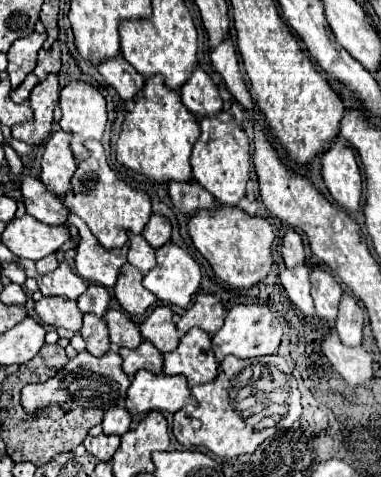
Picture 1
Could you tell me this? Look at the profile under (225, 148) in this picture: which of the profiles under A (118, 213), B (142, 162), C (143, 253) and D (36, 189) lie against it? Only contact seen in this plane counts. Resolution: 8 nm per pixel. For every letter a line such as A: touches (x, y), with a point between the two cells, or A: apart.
A: apart
B: touches (192, 149)
C: apart
D: apart

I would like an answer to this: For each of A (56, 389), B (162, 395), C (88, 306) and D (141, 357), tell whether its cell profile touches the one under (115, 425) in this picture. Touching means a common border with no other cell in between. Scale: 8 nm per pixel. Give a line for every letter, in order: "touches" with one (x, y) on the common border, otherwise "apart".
A: touches (114, 405)
B: touches (127, 409)
C: apart
D: apart

